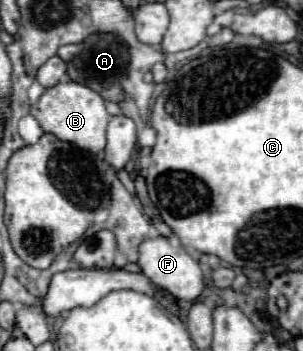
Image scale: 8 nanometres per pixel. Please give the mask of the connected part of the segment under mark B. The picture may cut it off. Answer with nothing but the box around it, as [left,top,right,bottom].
[30,80,110,154]

